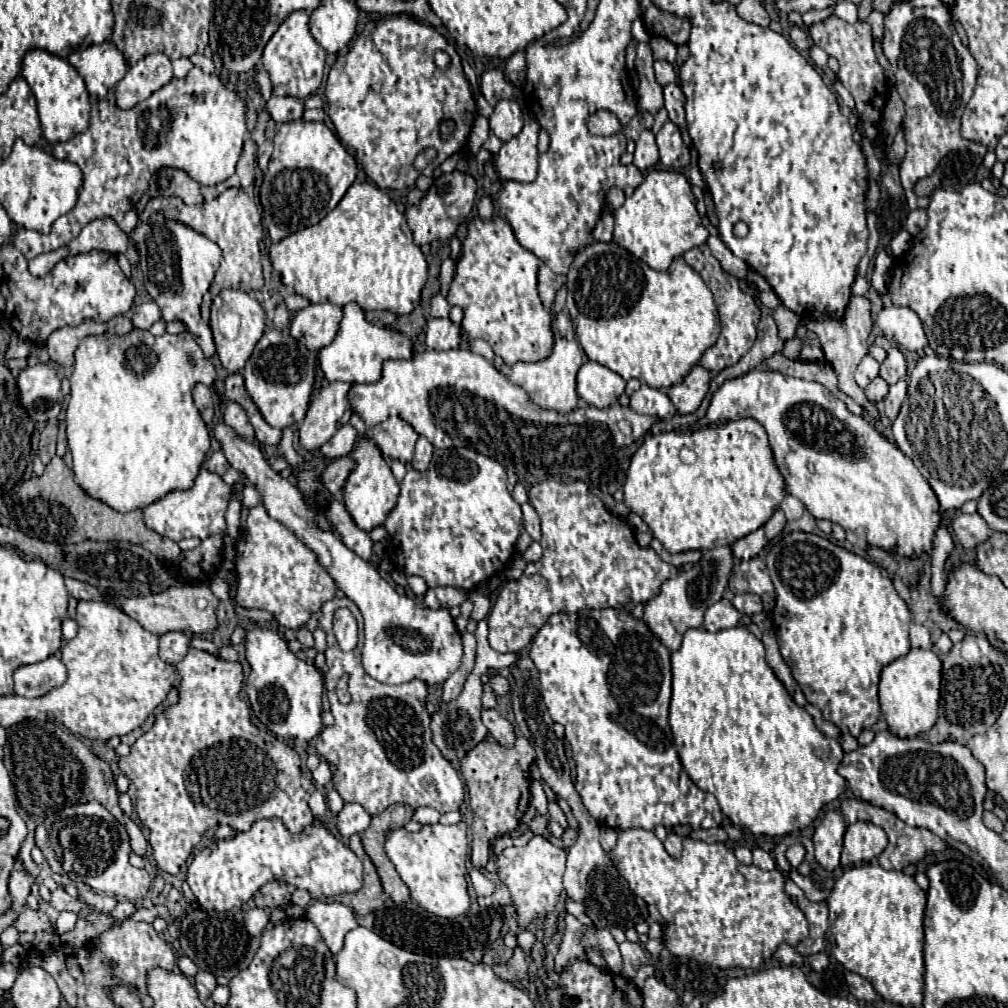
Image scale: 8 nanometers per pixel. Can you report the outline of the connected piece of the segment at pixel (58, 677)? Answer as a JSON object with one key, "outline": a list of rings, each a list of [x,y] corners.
{"outline":[[[51,655],[35,665],[15,669],[15,693],[21,697],[41,697],[67,679],[67,669],[59,657]]]}

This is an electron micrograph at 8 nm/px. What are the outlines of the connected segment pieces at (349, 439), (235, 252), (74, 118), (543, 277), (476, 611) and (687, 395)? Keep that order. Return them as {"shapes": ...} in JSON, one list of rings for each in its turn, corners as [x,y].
{"shapes":[[[[349,423],[343,425],[319,451],[323,457],[327,459],[337,459],[337,457],[345,457],[349,455],[349,451],[353,449],[353,443],[357,439],[357,431],[355,427],[351,427]]],[[[227,189],[217,199],[209,201],[209,203],[203,203],[203,205],[193,205],[193,207],[185,205],[177,197],[159,199],[159,207],[155,207],[153,201],[149,201],[145,211],[139,215],[139,221],[141,223],[147,221],[147,217],[151,217],[153,211],[159,211],[167,219],[173,219],[173,221],[179,221],[179,223],[191,227],[193,231],[205,235],[207,239],[215,241],[221,247],[221,251],[223,251],[221,269],[215,273],[215,279],[211,283],[211,291],[241,289],[241,291],[251,293],[251,291],[257,291],[257,289],[263,287],[261,251],[259,251],[259,243],[263,239],[261,215],[259,215],[259,209],[253,203],[253,199],[247,197],[243,189]]],[[[33,49],[25,55],[21,73],[37,99],[43,137],[49,143],[63,143],[87,131],[89,109],[91,109],[89,93],[87,93],[83,77],[77,73],[77,69],[69,61],[55,57],[53,53],[47,53],[43,49]]],[[[541,265],[539,267],[539,297],[543,301],[543,305],[547,309],[553,307],[553,301],[555,301],[555,293],[565,285],[565,275],[557,275],[553,273],[547,265]]],[[[471,591],[471,593],[469,593],[469,599],[471,599],[473,605],[475,605],[471,617],[475,617],[475,621],[479,621],[481,617],[487,617],[487,613],[489,613],[489,609],[491,609],[491,599],[485,597],[485,595],[481,595],[479,591]]],[[[695,365],[687,373],[683,383],[669,387],[667,395],[671,403],[677,407],[677,413],[687,415],[697,411],[703,397],[707,395],[707,389],[709,389],[709,373],[701,365]]]]}

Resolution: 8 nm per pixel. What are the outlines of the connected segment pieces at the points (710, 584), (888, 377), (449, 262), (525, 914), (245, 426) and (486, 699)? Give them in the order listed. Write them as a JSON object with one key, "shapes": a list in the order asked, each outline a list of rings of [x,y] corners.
{"shapes":[[[[729,547],[705,551],[705,559],[701,559],[695,565],[689,565],[687,569],[681,569],[677,577],[663,583],[661,593],[657,597],[653,597],[649,603],[645,603],[643,621],[655,633],[655,637],[659,637],[659,641],[663,641],[663,645],[667,645],[669,651],[679,649],[683,633],[691,627],[701,627],[705,609],[709,605],[713,605],[715,601],[723,599],[727,581],[731,575],[731,567],[733,567],[733,555],[731,555]]],[[[893,347],[893,349],[889,349],[889,357],[881,363],[881,373],[879,375],[889,385],[893,385],[899,379],[905,379],[905,369],[907,369],[907,361],[905,361],[901,349],[899,347]]],[[[449,257],[441,263],[441,295],[447,295],[449,285],[453,281],[453,273],[455,273],[455,261]]],[[[535,835],[523,847],[507,847],[495,861],[499,881],[509,889],[513,897],[513,905],[517,911],[519,927],[529,927],[537,919],[547,919],[549,913],[555,911],[559,897],[563,895],[563,871],[565,871],[565,849],[557,849],[541,835]]],[[[227,403],[225,405],[225,413],[223,413],[223,421],[241,437],[241,439],[247,439],[247,441],[255,441],[255,433],[253,433],[253,427],[247,419],[247,413],[243,411],[241,405],[237,403]]],[[[483,683],[483,707],[485,709],[495,709],[499,703],[497,703],[497,695],[493,693],[491,685],[489,683]]]]}

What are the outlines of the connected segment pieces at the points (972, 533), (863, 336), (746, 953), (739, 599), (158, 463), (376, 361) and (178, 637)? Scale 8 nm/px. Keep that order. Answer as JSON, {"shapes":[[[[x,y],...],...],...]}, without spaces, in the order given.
{"shapes":[[[[961,513],[953,519],[951,527],[953,527],[953,533],[955,533],[957,541],[967,549],[973,549],[973,547],[981,545],[991,535],[989,525],[983,521],[983,517],[979,513],[973,513],[973,515]]],[[[851,297],[849,305],[847,305],[847,311],[843,315],[841,321],[833,321],[833,319],[827,319],[827,321],[809,321],[807,323],[807,329],[811,329],[819,341],[821,341],[821,347],[823,347],[823,353],[827,357],[827,361],[831,361],[833,369],[837,371],[837,377],[839,377],[839,389],[847,395],[851,395],[861,407],[865,407],[869,411],[869,415],[873,419],[879,419],[879,411],[875,405],[871,405],[863,393],[863,389],[859,389],[859,385],[855,383],[853,379],[853,373],[859,365],[859,361],[867,355],[869,351],[869,343],[867,343],[867,337],[871,333],[871,327],[873,327],[873,319],[871,319],[871,303],[867,297]]],[[[627,829],[619,831],[617,845],[609,855],[615,861],[619,873],[627,879],[631,891],[647,903],[657,905],[659,913],[665,919],[663,943],[675,957],[697,959],[701,963],[715,965],[721,969],[759,969],[767,961],[767,953],[775,953],[781,943],[789,943],[791,947],[795,947],[799,941],[809,937],[809,925],[805,915],[783,893],[781,869],[763,871],[755,865],[741,865],[735,859],[733,849],[723,843],[709,845],[703,841],[685,839],[683,857],[671,859],[655,833],[645,829]]],[[[743,593],[743,595],[735,595],[731,599],[731,603],[745,615],[755,615],[759,611],[763,611],[763,603],[761,597],[755,593]]],[[[133,329],[127,335],[87,337],[75,351],[71,399],[65,419],[75,483],[87,495],[121,513],[145,509],[171,491],[191,489],[209,451],[209,429],[193,405],[191,391],[197,383],[213,385],[213,381],[215,365],[203,355],[189,331],[153,337],[149,331]]],[[[357,303],[343,307],[343,319],[331,345],[319,351],[319,365],[327,381],[375,383],[381,379],[381,363],[387,359],[409,359],[413,355],[411,341],[393,329],[377,327],[365,319],[365,311]]],[[[171,631],[161,635],[161,643],[159,643],[159,657],[169,663],[169,665],[177,665],[185,653],[189,649],[189,637],[181,631]]]]}

